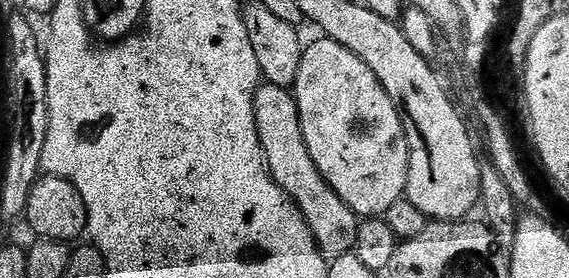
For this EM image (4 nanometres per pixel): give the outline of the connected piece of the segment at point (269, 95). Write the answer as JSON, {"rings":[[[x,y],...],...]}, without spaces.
{"rings":[[[262,83],[253,96],[253,106],[265,168],[299,207],[307,227],[311,227],[311,235],[319,251],[327,259],[353,252],[359,218],[347,203],[343,203],[343,199],[339,199],[339,195],[335,195],[319,167],[315,167],[315,159],[311,159],[311,151],[307,151],[307,139],[303,139],[296,97],[284,85]]]}

